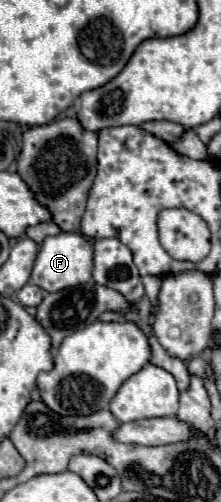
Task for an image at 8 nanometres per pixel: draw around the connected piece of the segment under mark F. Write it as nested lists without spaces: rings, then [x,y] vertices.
[[[59,233],[43,241],[35,259],[31,283],[35,283],[45,291],[61,291],[67,287],[87,283],[91,279],[91,269],[93,269],[93,243],[85,239],[81,233]]]

